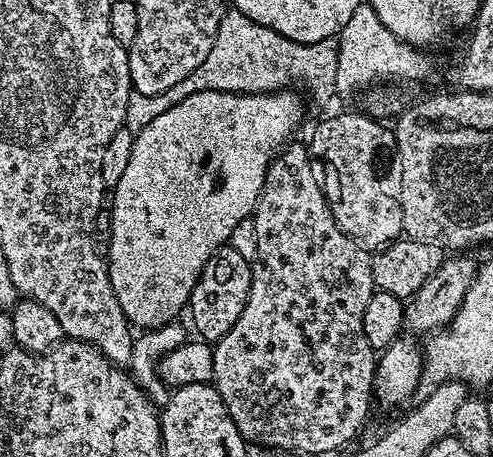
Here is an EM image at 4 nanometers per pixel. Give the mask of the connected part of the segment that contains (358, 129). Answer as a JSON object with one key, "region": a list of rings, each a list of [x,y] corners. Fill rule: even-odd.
{"region":[[[337,114],[334,118],[325,118],[317,126],[311,141],[311,153],[318,163],[325,162],[323,166],[323,189],[325,198],[329,202],[329,210],[339,228],[348,238],[353,238],[370,252],[376,252],[398,241],[403,234],[403,212],[401,204],[392,193],[381,190],[381,182],[377,179],[377,170],[373,161],[377,158],[377,146],[384,136],[385,130],[376,122],[376,117],[368,118],[365,114]]]}

